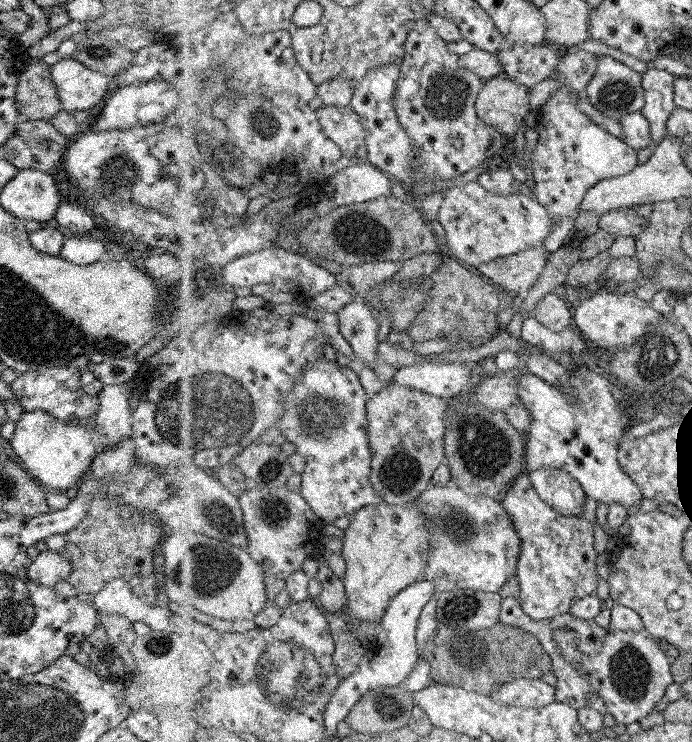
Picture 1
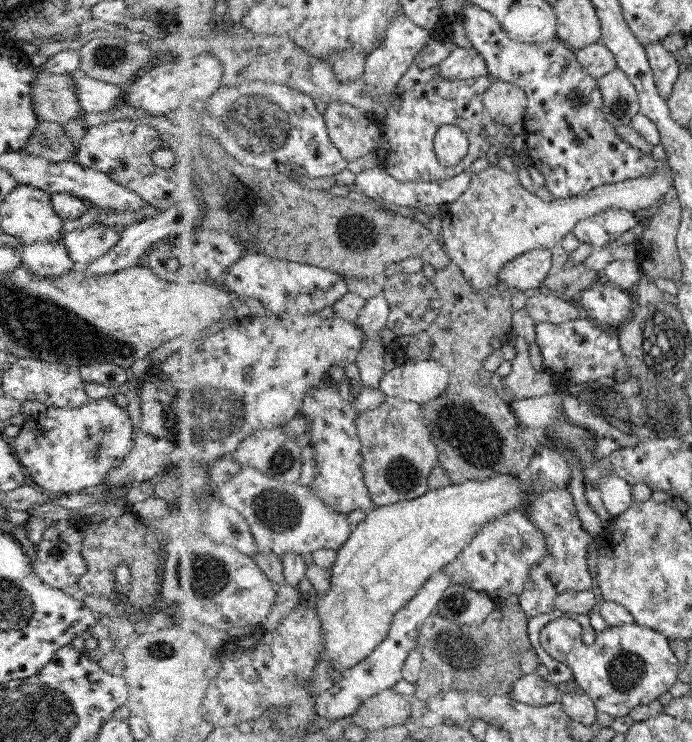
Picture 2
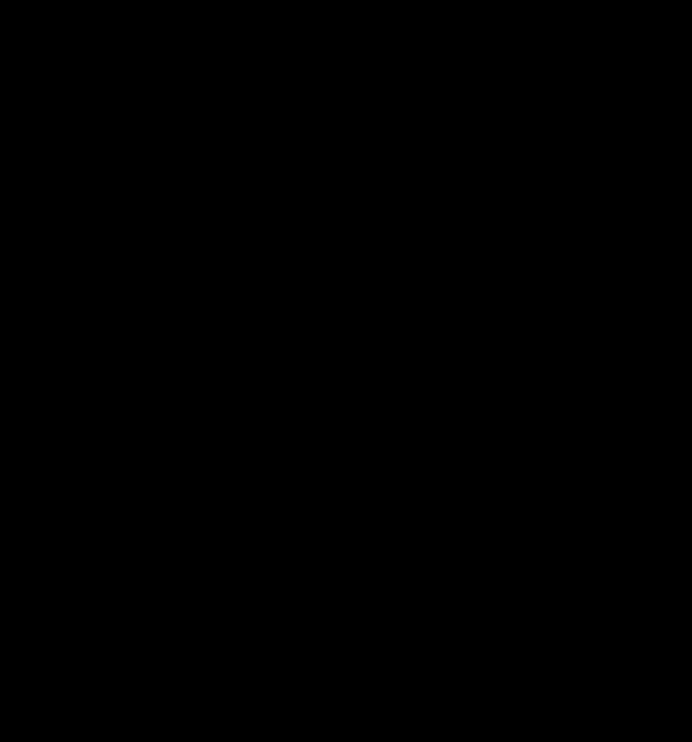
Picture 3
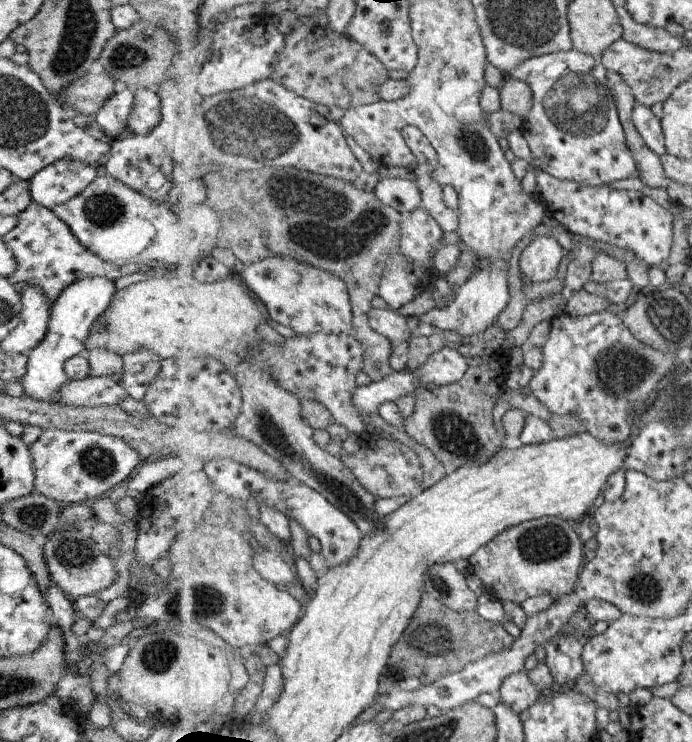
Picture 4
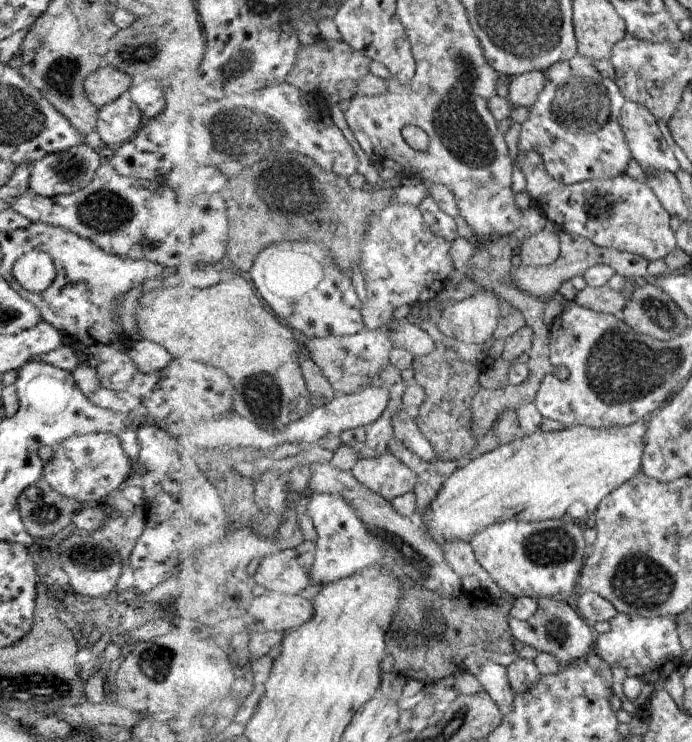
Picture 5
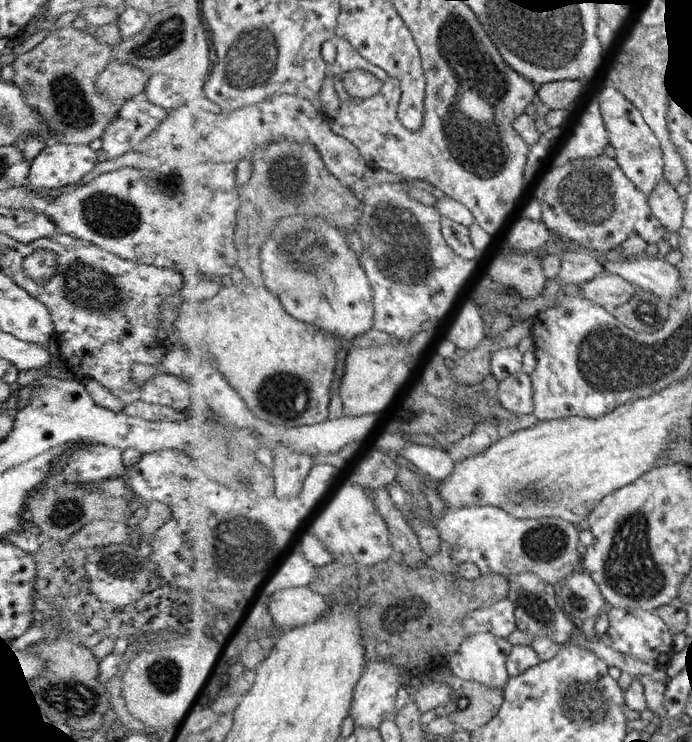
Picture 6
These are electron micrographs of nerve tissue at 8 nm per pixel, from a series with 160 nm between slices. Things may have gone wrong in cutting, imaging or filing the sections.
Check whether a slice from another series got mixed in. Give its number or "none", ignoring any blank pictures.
none

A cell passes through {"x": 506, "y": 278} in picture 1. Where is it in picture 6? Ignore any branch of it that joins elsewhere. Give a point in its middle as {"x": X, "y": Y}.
{"x": 526, "y": 236}

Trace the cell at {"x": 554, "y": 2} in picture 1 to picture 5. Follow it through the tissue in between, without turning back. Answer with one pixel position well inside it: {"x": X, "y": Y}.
{"x": 599, "y": 26}

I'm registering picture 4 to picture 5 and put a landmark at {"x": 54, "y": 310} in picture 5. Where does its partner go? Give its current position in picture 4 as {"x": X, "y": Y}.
{"x": 54, "y": 310}

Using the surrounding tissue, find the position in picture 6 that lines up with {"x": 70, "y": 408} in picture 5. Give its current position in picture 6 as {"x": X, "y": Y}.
{"x": 77, "y": 413}

